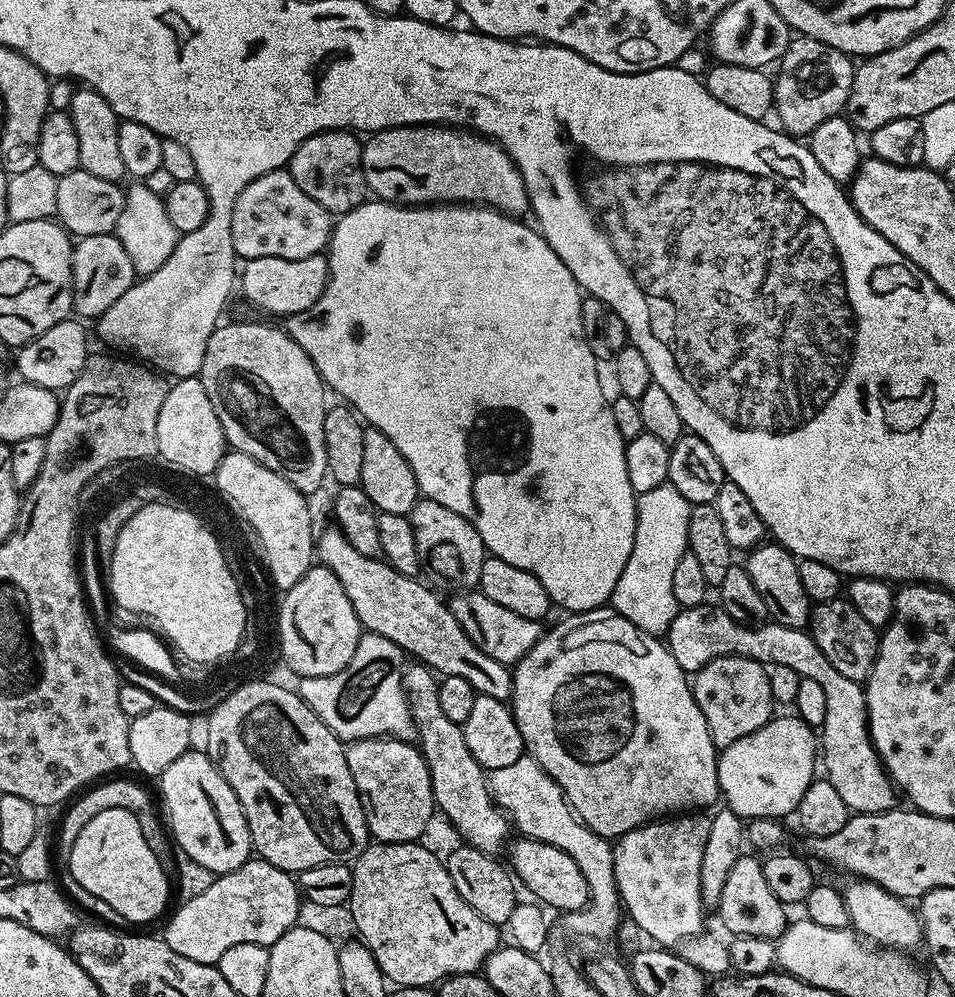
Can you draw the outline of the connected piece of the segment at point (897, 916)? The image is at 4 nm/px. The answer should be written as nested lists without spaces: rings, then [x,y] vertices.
[[[852,878],[847,882],[849,884],[846,886],[843,885],[842,891],[844,893],[851,931],[855,932],[857,936],[863,938],[865,941],[889,950],[913,950],[912,948],[921,947],[924,939],[924,926],[920,922],[917,909],[909,901],[890,894],[882,886],[878,886],[869,880]]]

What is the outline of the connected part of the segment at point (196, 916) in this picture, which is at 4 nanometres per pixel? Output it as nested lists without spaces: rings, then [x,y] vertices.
[[[250,858],[238,870],[217,875],[216,881],[204,891],[198,894],[198,898],[190,898],[183,901],[167,917],[163,925],[163,940],[168,943],[170,950],[177,954],[182,954],[182,958],[191,958],[193,962],[202,962],[203,964],[219,965],[222,954],[230,950],[230,946],[242,946],[243,944],[262,944],[271,946],[282,938],[291,928],[297,927],[300,916],[300,904],[302,897],[297,881],[293,873],[284,872],[278,866],[259,858]]]

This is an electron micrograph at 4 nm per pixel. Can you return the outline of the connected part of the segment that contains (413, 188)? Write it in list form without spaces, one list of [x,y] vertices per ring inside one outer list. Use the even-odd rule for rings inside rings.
[[[405,126],[403,128],[381,128],[373,132],[363,141],[360,153],[362,154],[362,170],[364,171],[364,183],[367,191],[375,199],[384,200],[387,204],[402,204],[405,206],[427,206],[430,204],[475,204],[496,208],[507,216],[523,217],[529,211],[530,203],[528,191],[524,185],[522,174],[518,166],[508,157],[506,150],[491,139],[485,138],[471,130],[461,130],[455,126]]]

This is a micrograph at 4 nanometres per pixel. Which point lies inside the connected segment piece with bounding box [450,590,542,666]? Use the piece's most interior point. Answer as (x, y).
(507, 637)

